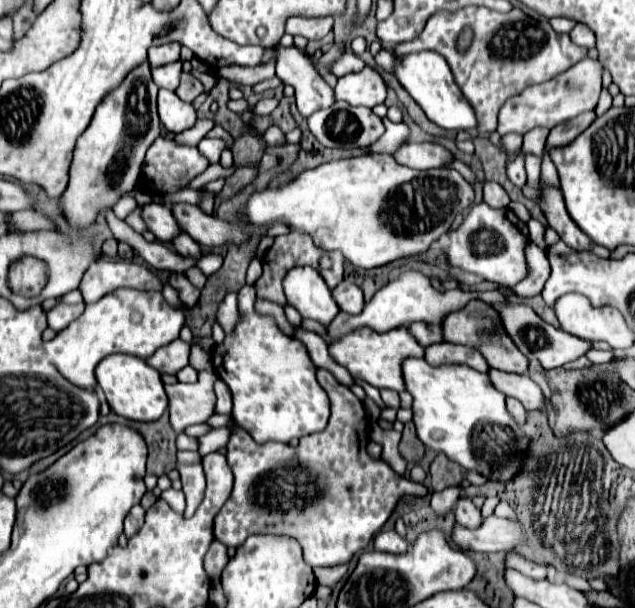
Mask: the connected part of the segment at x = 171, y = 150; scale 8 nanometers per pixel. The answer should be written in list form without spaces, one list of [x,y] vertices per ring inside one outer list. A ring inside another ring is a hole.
[[[159,136],[147,150],[145,162],[141,166],[139,186],[143,186],[147,194],[175,194],[175,192],[181,192],[195,176],[203,174],[207,166],[209,166],[207,158],[203,158],[197,148],[183,146],[183,144],[177,144],[173,138]],[[173,176],[183,176],[183,178],[173,178]]]

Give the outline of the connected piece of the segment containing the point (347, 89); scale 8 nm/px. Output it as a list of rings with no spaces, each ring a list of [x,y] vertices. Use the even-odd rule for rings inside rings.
[[[369,66],[357,74],[347,74],[339,78],[335,86],[335,100],[349,102],[351,106],[373,108],[381,104],[387,96],[387,86],[383,78]]]

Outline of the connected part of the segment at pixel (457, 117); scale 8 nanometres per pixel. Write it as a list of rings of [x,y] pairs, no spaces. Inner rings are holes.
[[[417,52],[409,54],[405,58],[395,60],[395,76],[401,82],[401,86],[411,94],[411,98],[421,106],[421,110],[427,114],[431,122],[445,130],[475,130],[477,118],[475,110],[469,106],[469,102],[463,98],[459,86],[455,84],[455,78],[449,70],[449,64],[441,54],[437,52]]]

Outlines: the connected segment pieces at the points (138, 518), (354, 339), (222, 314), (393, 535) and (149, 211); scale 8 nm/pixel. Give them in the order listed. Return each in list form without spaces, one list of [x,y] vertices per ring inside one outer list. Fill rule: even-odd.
[[[141,504],[133,506],[133,508],[129,510],[127,518],[125,518],[125,534],[127,534],[127,538],[131,538],[131,536],[143,526],[143,520],[145,520],[145,510],[143,510],[143,506],[141,506]]]
[[[361,328],[361,330],[355,330],[353,334],[347,334],[341,340],[333,342],[329,346],[329,354],[335,358],[335,362],[339,362],[343,368],[347,368],[353,378],[361,378],[379,390],[389,388],[395,392],[403,392],[405,390],[403,362],[405,362],[405,358],[423,358],[425,348],[413,338],[413,334],[407,328],[389,330],[385,334],[379,334],[369,328]]]
[[[229,292],[225,296],[225,300],[221,302],[216,315],[216,320],[226,335],[233,332],[233,328],[235,328],[235,324],[239,320],[237,316],[239,316],[239,312],[237,312],[237,294],[235,292]]]
[[[387,530],[387,532],[379,532],[375,536],[375,550],[379,552],[393,552],[393,554],[403,554],[407,552],[407,540],[401,538],[395,530]]]
[[[151,202],[143,206],[143,220],[147,224],[147,228],[157,236],[157,240],[161,240],[163,244],[171,244],[183,230],[181,226],[177,226],[177,220],[173,218],[171,208]]]

